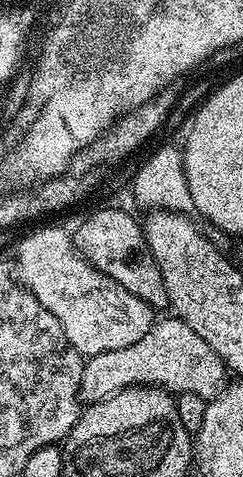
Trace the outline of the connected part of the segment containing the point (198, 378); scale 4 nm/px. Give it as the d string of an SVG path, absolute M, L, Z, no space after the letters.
M174 315L152 323L143 338L137 339L137 343L121 347L121 351L105 351L96 357L86 358L82 366L78 396L87 403L104 401L131 385L150 385L175 395L192 392L206 399L214 399L225 385L225 366L217 351L213 351L213 347L209 347L209 343L205 343L205 339L201 339L201 335L189 327L189 323Z

